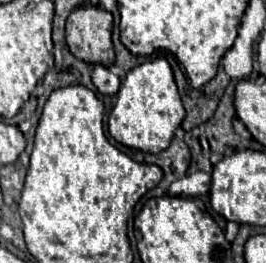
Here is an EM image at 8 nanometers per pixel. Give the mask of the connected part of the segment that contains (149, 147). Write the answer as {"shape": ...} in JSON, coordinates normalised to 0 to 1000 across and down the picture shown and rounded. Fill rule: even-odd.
{"shape":[[[583,217],[523,255],[500,255],[440,354],[440,392],[410,437],[410,506],[417,521],[500,567],[530,567],[538,582],[598,582],[643,551],[658,490],[695,452],[695,414],[650,300],[643,247],[613,217]]]}

